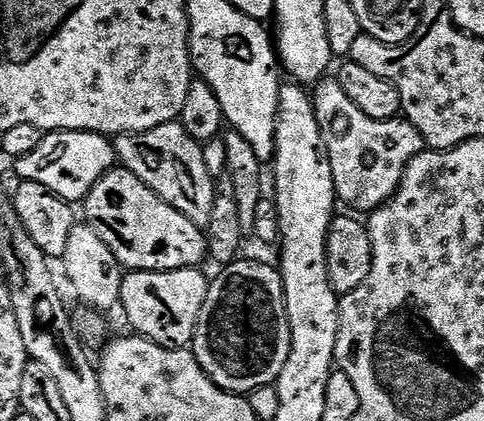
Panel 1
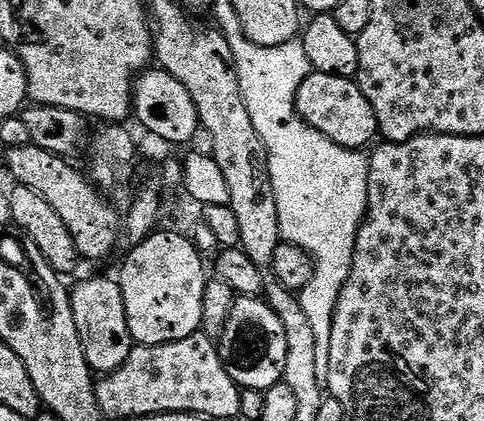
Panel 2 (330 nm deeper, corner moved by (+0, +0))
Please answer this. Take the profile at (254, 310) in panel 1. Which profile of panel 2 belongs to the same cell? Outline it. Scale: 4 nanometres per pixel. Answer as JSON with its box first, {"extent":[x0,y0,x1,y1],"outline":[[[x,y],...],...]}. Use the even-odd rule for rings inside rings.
{"extent":[218,297,286,393],"outline":[[[239,297],[230,312],[218,347],[226,374],[230,374],[230,378],[241,389],[265,393],[283,381],[286,370],[286,330],[282,330],[282,318],[274,314],[267,299]]]}

